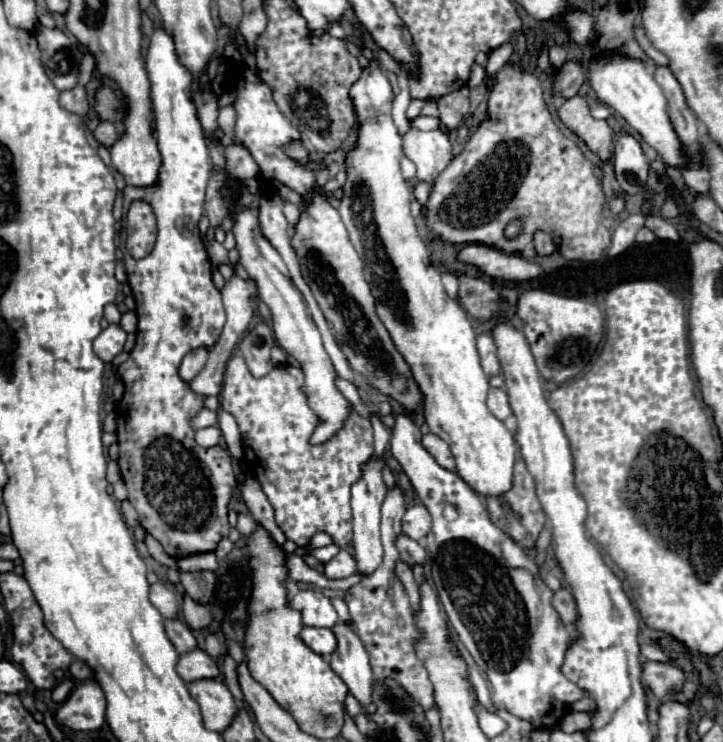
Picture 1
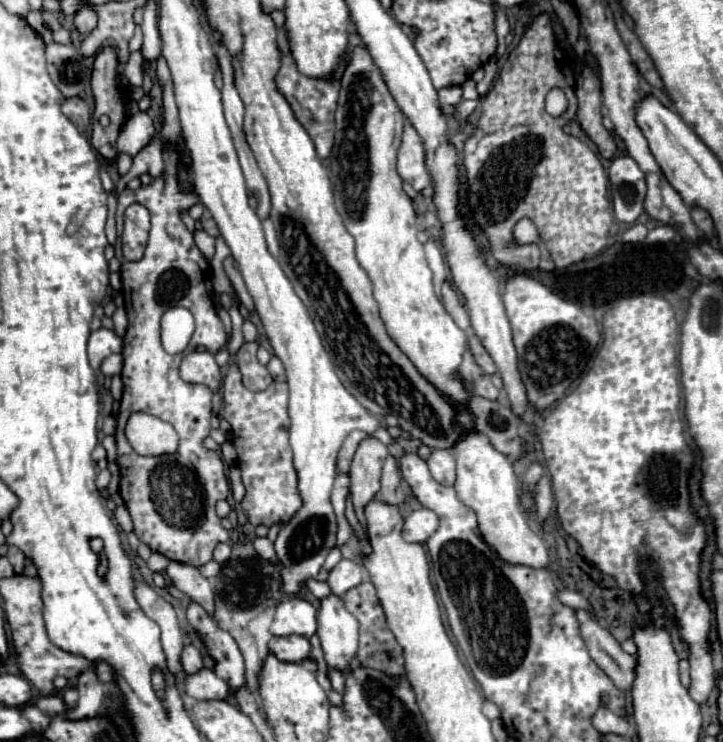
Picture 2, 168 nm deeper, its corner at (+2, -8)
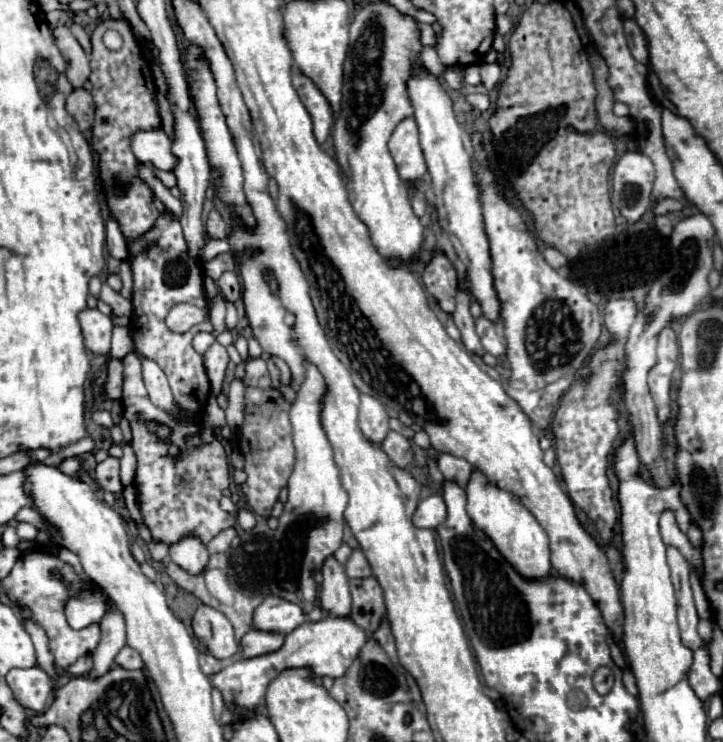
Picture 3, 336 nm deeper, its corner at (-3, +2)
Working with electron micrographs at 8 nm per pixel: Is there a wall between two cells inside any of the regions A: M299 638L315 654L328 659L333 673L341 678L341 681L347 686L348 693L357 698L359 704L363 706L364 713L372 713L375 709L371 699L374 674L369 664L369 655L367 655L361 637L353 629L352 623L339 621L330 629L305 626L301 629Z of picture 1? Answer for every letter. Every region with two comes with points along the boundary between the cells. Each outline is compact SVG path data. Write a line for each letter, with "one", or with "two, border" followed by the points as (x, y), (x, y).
A: two, border (331, 629), (336, 640), (336, 646), (328, 656), (328, 659)

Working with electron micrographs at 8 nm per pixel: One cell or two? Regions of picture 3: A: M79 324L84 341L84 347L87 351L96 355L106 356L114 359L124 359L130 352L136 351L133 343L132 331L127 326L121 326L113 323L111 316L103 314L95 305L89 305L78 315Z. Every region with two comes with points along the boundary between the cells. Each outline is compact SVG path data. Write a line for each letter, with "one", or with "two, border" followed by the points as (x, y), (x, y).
A: two, border (113, 323), (110, 339), (109, 354)

